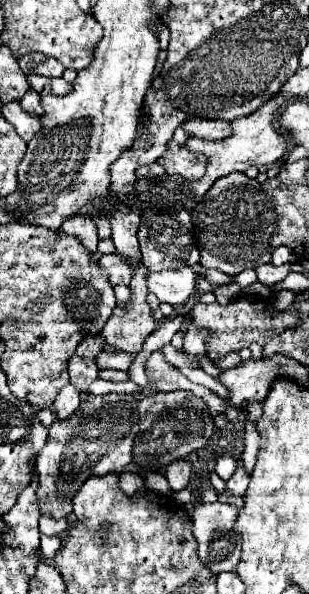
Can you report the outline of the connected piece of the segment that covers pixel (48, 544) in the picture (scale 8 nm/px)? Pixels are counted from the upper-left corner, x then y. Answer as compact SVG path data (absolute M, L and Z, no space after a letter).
M62 534L62 536L42 536L40 554L44 554L44 558L54 558L54 554L62 548L62 542L66 538L68 538L66 534Z

